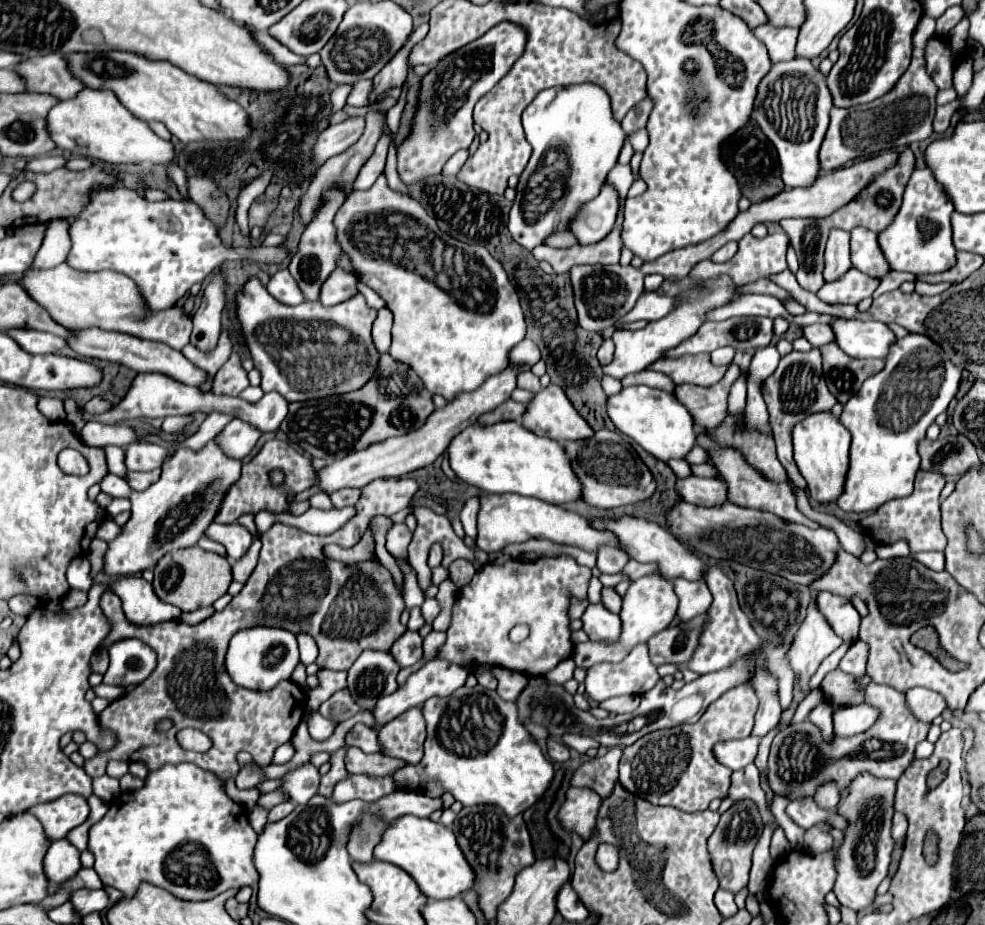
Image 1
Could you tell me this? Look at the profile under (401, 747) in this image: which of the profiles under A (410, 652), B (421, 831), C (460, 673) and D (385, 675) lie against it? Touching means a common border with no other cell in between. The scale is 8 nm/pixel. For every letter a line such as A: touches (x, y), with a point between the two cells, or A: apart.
A: apart
B: apart
C: touches (399, 715)
D: apart

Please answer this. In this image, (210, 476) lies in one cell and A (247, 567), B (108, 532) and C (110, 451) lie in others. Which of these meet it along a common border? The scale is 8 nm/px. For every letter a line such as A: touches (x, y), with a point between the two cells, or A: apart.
A: apart
B: touches (115, 535)
C: touches (115, 474)

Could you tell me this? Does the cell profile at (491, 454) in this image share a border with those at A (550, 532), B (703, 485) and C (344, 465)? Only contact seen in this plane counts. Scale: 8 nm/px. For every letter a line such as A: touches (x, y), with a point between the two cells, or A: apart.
A: touches (522, 495)
B: apart
C: touches (457, 433)

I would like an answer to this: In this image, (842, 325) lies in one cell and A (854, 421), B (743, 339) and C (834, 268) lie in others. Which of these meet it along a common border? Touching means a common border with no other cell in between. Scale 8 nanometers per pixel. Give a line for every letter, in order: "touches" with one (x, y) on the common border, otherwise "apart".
A: touches (889, 349)
B: apart
C: apart

